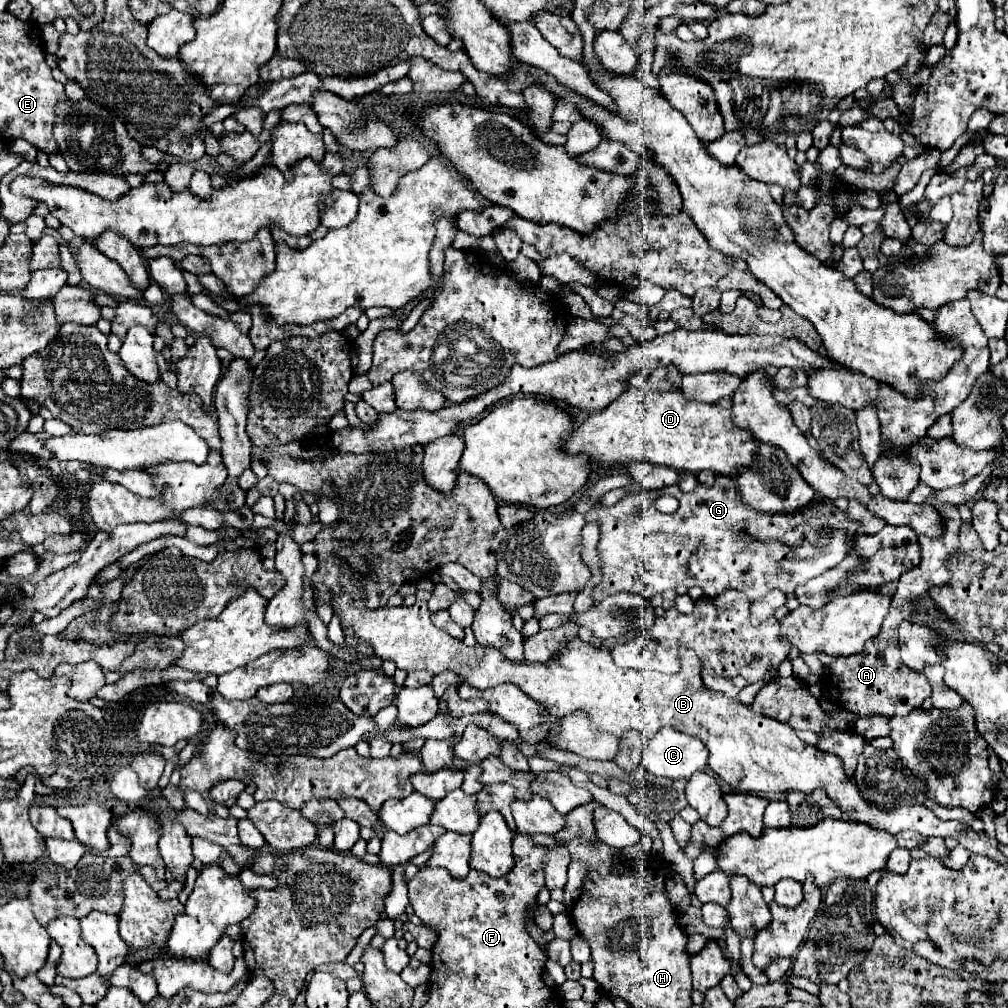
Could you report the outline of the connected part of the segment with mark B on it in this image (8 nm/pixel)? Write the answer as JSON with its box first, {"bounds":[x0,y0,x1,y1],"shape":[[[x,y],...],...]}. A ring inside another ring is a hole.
{"bounds":[332,595,964,839],"shape":[[[340,595],[332,599],[332,607],[342,625],[352,625],[358,639],[372,645],[378,657],[392,659],[398,669],[428,669],[434,675],[452,669],[472,687],[480,689],[488,689],[498,683],[514,683],[530,699],[548,707],[554,717],[584,711],[598,731],[612,733],[616,737],[620,737],[624,731],[654,735],[664,725],[698,737],[704,741],[710,753],[708,765],[712,771],[738,791],[784,793],[798,789],[812,793],[816,787],[822,787],[828,791],[828,797],[842,807],[844,813],[850,813],[850,819],[886,829],[890,833],[912,829],[924,837],[956,839],[964,833],[962,821],[942,821],[924,805],[882,811],[866,803],[860,797],[854,781],[844,775],[844,767],[836,755],[822,753],[814,745],[800,741],[790,725],[754,713],[738,699],[728,699],[722,693],[706,689],[700,679],[700,659],[692,649],[680,649],[680,675],[670,677],[662,673],[622,669],[612,661],[608,647],[598,649],[578,637],[564,643],[564,649],[560,649],[558,655],[548,663],[518,663],[506,659],[498,649],[484,645],[466,647],[460,639],[436,629],[430,621],[432,613],[426,607],[426,601],[416,601],[412,607],[358,609],[354,607],[350,595]],[[414,649],[418,649],[418,655]]]}

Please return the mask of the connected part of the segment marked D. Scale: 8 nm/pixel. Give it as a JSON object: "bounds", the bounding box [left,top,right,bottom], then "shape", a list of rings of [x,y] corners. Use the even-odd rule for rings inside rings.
{"bounds":[566,369,758,479],"shape":[[[656,369],[644,387],[628,387],[606,409],[578,425],[566,441],[568,453],[584,453],[600,463],[648,461],[674,471],[700,473],[710,469],[736,479],[738,467],[756,465],[758,441],[748,427],[734,425],[730,409],[710,403],[688,401],[682,389],[666,379],[666,369]]]}

